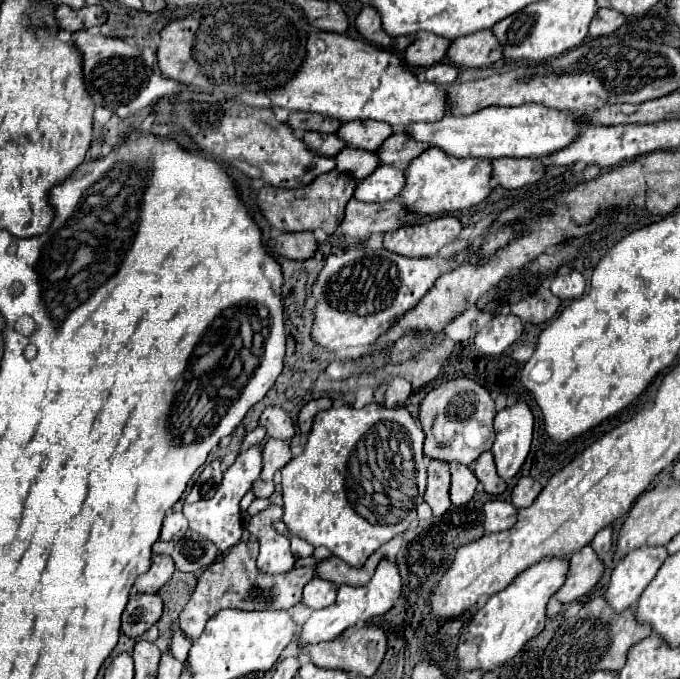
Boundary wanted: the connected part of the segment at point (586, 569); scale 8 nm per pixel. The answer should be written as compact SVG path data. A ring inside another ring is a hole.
M586 545L584 549L572 553L570 561L568 561L568 575L564 585L556 591L556 599L560 603L572 603L578 597L586 595L602 577L604 565L602 561L596 557L596 553L592 551L590 545Z

